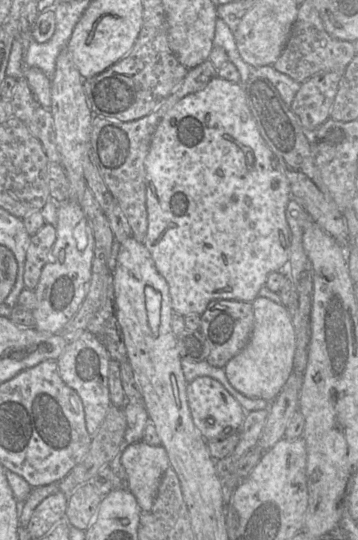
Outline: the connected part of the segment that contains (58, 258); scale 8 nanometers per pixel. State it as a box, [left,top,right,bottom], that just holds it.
[32,201,95,334]

